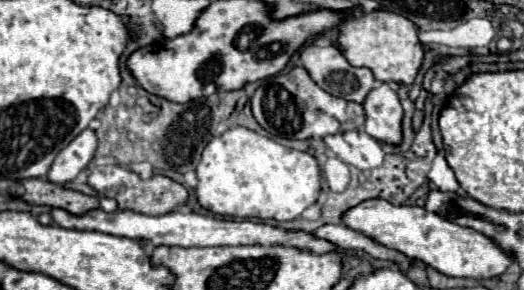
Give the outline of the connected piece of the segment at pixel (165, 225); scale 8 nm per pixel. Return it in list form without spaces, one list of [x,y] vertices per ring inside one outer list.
[[[54,208],[52,218],[58,226],[62,228],[70,228],[70,230],[96,230],[96,232],[104,232],[110,236],[120,236],[120,238],[132,238],[132,240],[142,240],[148,242],[152,246],[182,246],[182,248],[190,248],[190,246],[238,246],[238,244],[282,244],[282,246],[296,246],[302,250],[312,250],[318,254],[330,252],[336,246],[332,242],[326,240],[318,240],[308,232],[292,232],[292,230],[280,230],[280,228],[272,228],[268,224],[256,224],[250,220],[218,220],[212,216],[202,216],[196,212],[168,212],[162,216],[148,216],[148,214],[140,214],[140,212],[132,212],[132,210],[116,210],[116,212],[104,212],[102,208],[90,210],[86,214],[70,214],[62,208]]]

